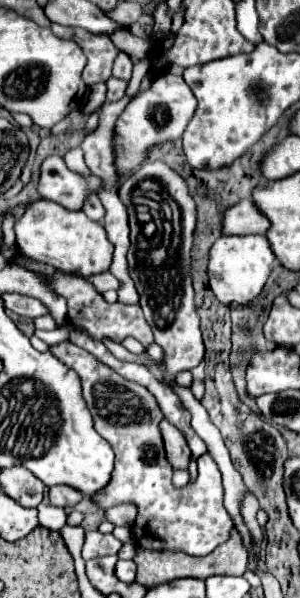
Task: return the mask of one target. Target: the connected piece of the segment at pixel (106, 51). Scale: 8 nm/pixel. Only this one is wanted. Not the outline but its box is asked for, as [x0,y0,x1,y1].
[50,23,118,85]

